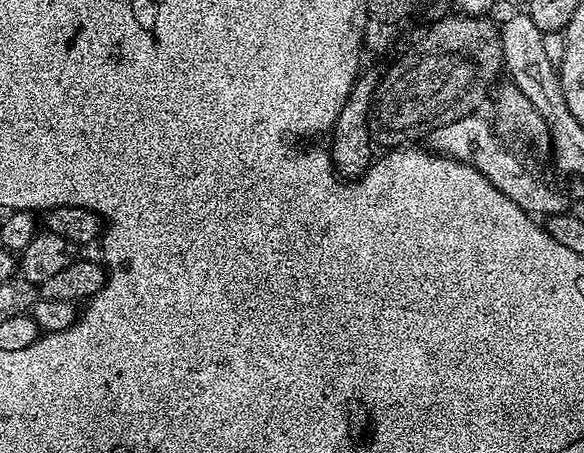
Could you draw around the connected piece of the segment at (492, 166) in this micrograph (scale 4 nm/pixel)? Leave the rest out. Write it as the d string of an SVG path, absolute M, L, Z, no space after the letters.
M479 113L465 117L465 122L458 122L444 130L437 130L436 134L427 135L427 145L434 145L436 149L444 149L445 153L455 154L457 158L464 158L464 161L472 161L479 166L480 170L486 173L486 180L506 196L506 200L514 200L518 208L522 208L533 216L547 216L550 214L565 213L564 198L552 186L547 186L536 174L531 174L526 168L525 160L504 154L499 146L496 146L495 139L488 133L485 123L487 117Z

